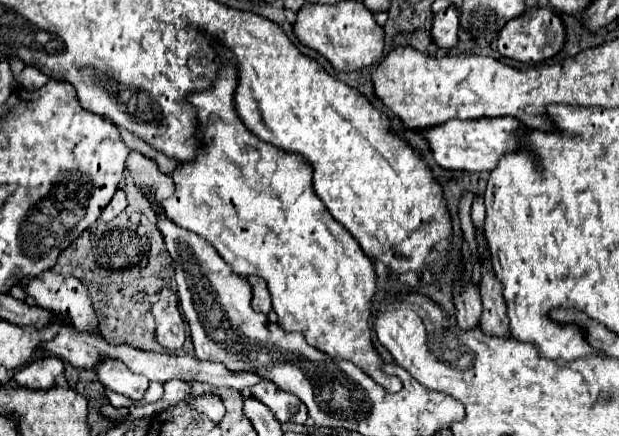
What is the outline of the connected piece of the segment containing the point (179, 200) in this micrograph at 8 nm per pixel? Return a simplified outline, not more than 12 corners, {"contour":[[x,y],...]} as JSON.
{"contour":[[227,49],[189,95],[203,151],[167,217],[285,331],[387,391],[371,341],[377,273],[313,189],[307,159],[233,107]]}

